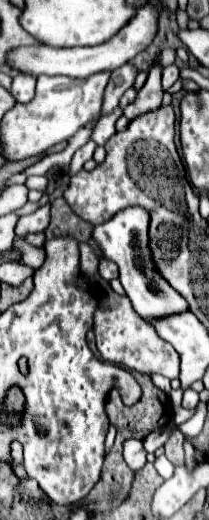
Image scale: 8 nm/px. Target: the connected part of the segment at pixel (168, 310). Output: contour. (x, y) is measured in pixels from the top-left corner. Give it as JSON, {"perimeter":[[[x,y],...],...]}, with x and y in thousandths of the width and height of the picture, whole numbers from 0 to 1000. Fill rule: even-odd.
{"perimeter":[[[641,396],[641,400],[574,404],[536,423],[440,442],[440,462],[459,462],[498,496],[574,512],[574,542],[641,596],[679,612],[756,612],[756,608],[804,608],[833,600],[900,596],[890,577],[823,550],[804,550],[804,542],[737,515],[718,477],[708,477],[708,408],[689,400]]]}

